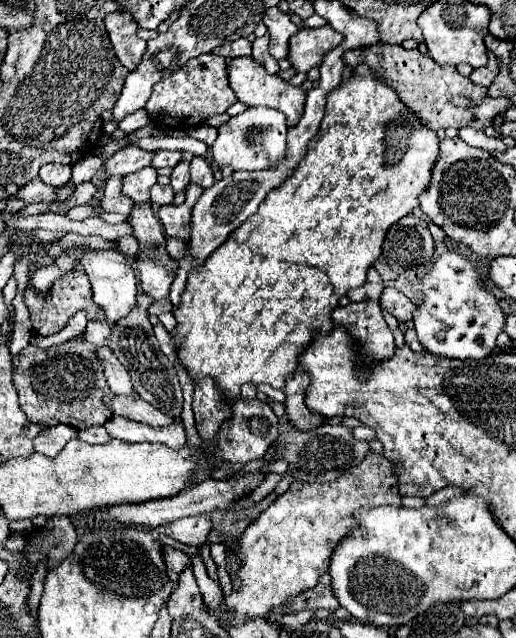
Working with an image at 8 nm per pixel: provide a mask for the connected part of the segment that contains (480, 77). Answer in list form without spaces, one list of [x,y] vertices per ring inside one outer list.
[[[489,51],[487,55],[489,55],[487,65],[485,65],[485,67],[479,67],[479,69],[473,69],[473,73],[469,75],[471,81],[473,81],[475,85],[481,85],[481,87],[489,87],[489,85],[493,83],[493,79],[497,77],[497,73],[499,73],[499,65],[497,65],[495,55],[493,55],[491,51]]]

